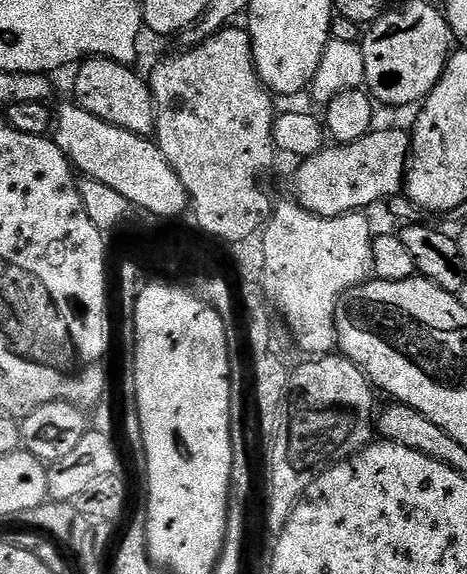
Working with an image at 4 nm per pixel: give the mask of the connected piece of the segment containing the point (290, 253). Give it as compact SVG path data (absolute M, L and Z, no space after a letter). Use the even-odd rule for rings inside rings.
M296 210L292 216L292 224L296 229L292 236L296 241L291 244L284 240L284 220L279 214L273 215L266 225L266 270L264 271L264 286L268 291L269 301L275 309L284 315L290 331L296 335L296 342L304 352L312 352L313 357L319 358L331 353L337 347L336 343L336 307L341 296L358 284L373 275L372 270L372 241L374 231L367 215L360 212L349 212L346 216L314 216L305 215L303 211ZM300 227L313 232L312 237L304 236Z

